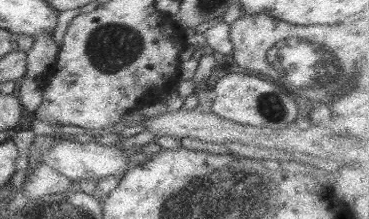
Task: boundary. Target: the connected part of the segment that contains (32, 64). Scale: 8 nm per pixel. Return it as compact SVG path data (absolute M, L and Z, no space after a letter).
M43 34L35 40L32 48L26 52L26 73L24 78L37 78L55 64L59 47L53 40L54 34Z

